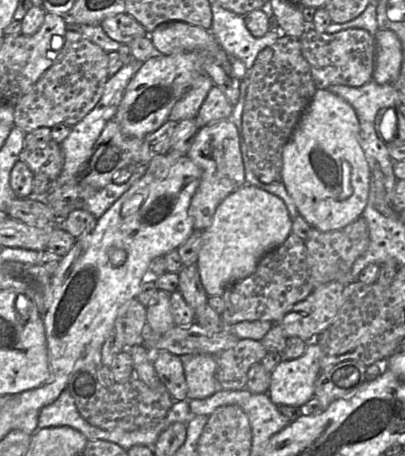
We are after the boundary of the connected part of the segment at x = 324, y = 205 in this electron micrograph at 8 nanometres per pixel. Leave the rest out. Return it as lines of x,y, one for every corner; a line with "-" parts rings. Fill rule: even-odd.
317,89
282,153
281,181
299,215
322,232
342,229
362,215
369,194
370,171
359,143
354,108
327,89

